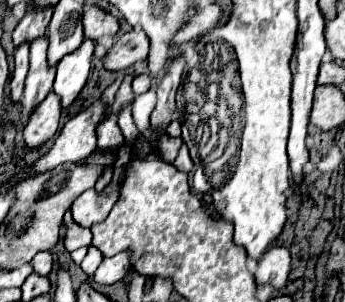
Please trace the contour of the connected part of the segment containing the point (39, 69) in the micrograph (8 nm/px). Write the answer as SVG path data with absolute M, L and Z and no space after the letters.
M47 35L39 37L39 41L31 43L31 67L29 75L25 79L25 91L23 91L23 121L27 121L29 113L35 105L39 105L47 93L51 91L55 69L57 65L47 65Z

